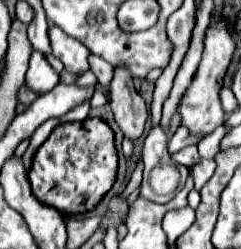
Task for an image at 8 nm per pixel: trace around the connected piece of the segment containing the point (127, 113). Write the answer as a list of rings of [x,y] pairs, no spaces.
[[[115,67],[115,77],[109,89],[109,105],[123,135],[131,141],[139,139],[145,131],[149,109],[143,97],[135,91],[129,71],[125,71],[123,67]]]

